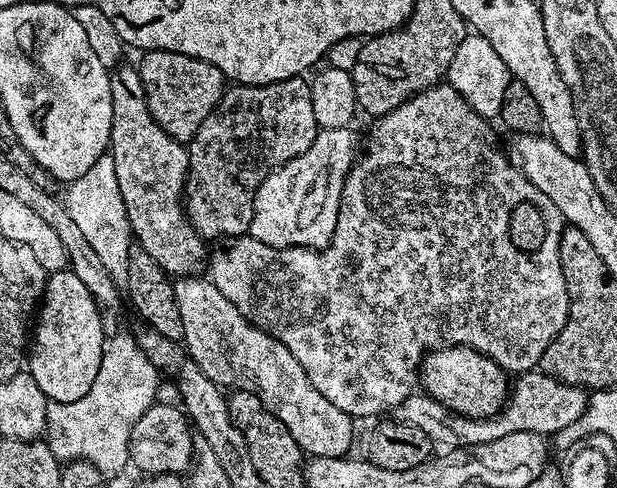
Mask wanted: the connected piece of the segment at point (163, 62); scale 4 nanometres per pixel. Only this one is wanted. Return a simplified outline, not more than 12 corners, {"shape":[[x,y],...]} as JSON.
{"shape":[[140,57],[155,124],[188,144],[225,93],[215,64]]}

